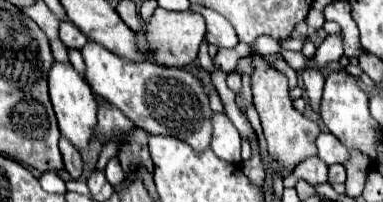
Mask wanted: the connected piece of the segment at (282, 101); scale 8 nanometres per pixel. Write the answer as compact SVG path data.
M253 53L255 59L255 69L251 77L251 87L253 87L253 105L261 117L263 133L267 139L267 153L269 159L275 163L275 169L279 175L291 175L293 167L303 163L307 157L313 157L317 153L315 149L315 139L321 133L319 125L307 119L303 113L299 113L291 99L289 99L289 87L287 87L287 77L275 71L267 61L263 61L261 55Z

